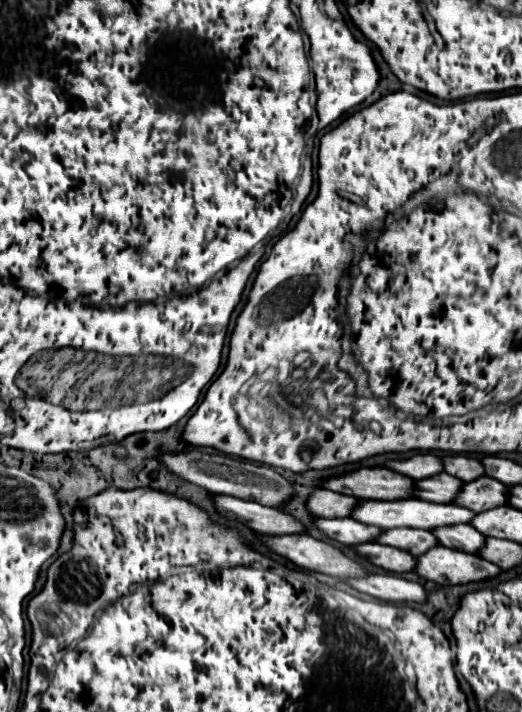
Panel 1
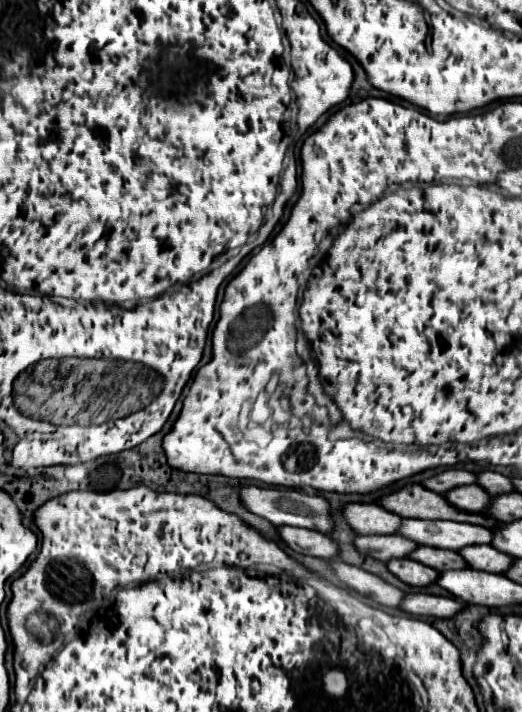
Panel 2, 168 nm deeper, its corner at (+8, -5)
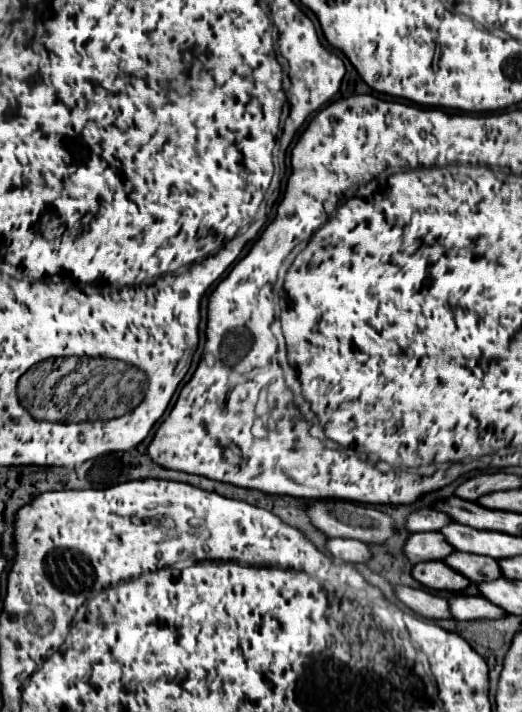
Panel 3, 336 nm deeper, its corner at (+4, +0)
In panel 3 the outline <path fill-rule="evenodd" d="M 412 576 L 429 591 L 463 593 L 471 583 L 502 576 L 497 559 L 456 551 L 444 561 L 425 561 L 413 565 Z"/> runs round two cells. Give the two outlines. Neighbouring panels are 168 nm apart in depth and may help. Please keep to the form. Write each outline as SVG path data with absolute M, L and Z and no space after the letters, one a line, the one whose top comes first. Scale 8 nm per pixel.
M456 551L444 558L444 563L458 573L462 573L471 583L495 580L502 576L497 559L475 553Z
M425 561L413 565L412 576L429 591L449 591L463 593L471 581L462 573L456 572L444 561Z

